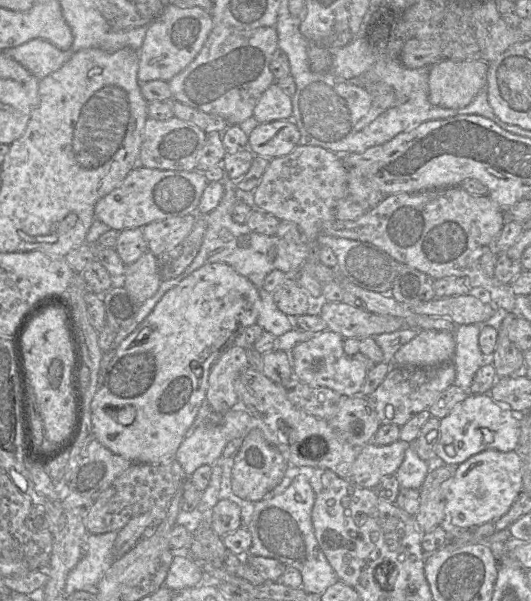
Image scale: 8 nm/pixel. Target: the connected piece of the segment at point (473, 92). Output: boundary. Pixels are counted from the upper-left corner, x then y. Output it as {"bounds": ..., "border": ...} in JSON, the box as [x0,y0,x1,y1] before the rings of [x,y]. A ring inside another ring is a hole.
{"bounds":[428,59,487,108],"border":[[[442,59],[428,68],[428,100],[441,108],[463,108],[485,89],[487,80],[487,62]]]}

